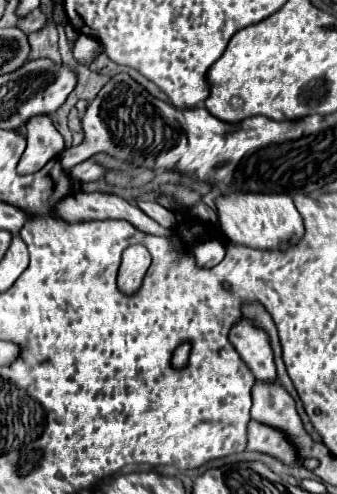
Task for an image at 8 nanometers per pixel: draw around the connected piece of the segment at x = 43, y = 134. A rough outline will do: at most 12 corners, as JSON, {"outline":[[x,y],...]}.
{"outline":[[49,116],[25,126],[27,150],[19,174],[39,172],[65,150]]}

